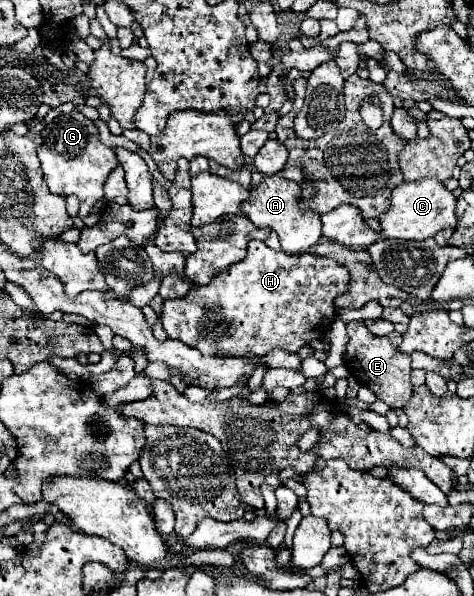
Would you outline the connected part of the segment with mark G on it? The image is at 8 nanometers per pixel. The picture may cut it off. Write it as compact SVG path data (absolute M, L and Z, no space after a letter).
M73 110L71 114L61 114L53 122L45 124L45 128L41 130L41 138L43 144L41 150L37 150L37 156L49 190L61 196L75 194L81 200L79 216L85 218L91 208L99 200L103 200L105 180L119 166L115 154L111 152L111 148L101 144L97 126L77 110Z

